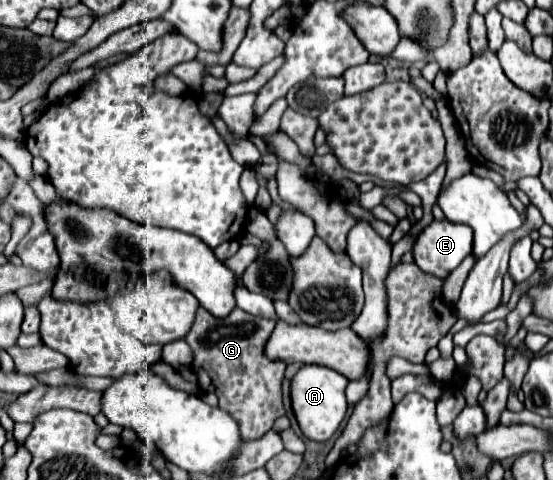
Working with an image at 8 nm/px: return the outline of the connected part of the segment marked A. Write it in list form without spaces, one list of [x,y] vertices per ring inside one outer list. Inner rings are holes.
[[[314,364],[314,366],[302,366],[298,370],[298,374],[292,378],[290,396],[292,396],[292,408],[296,420],[306,438],[316,442],[326,442],[338,430],[348,410],[348,400],[344,394],[346,386],[348,386],[348,378],[328,366]]]

